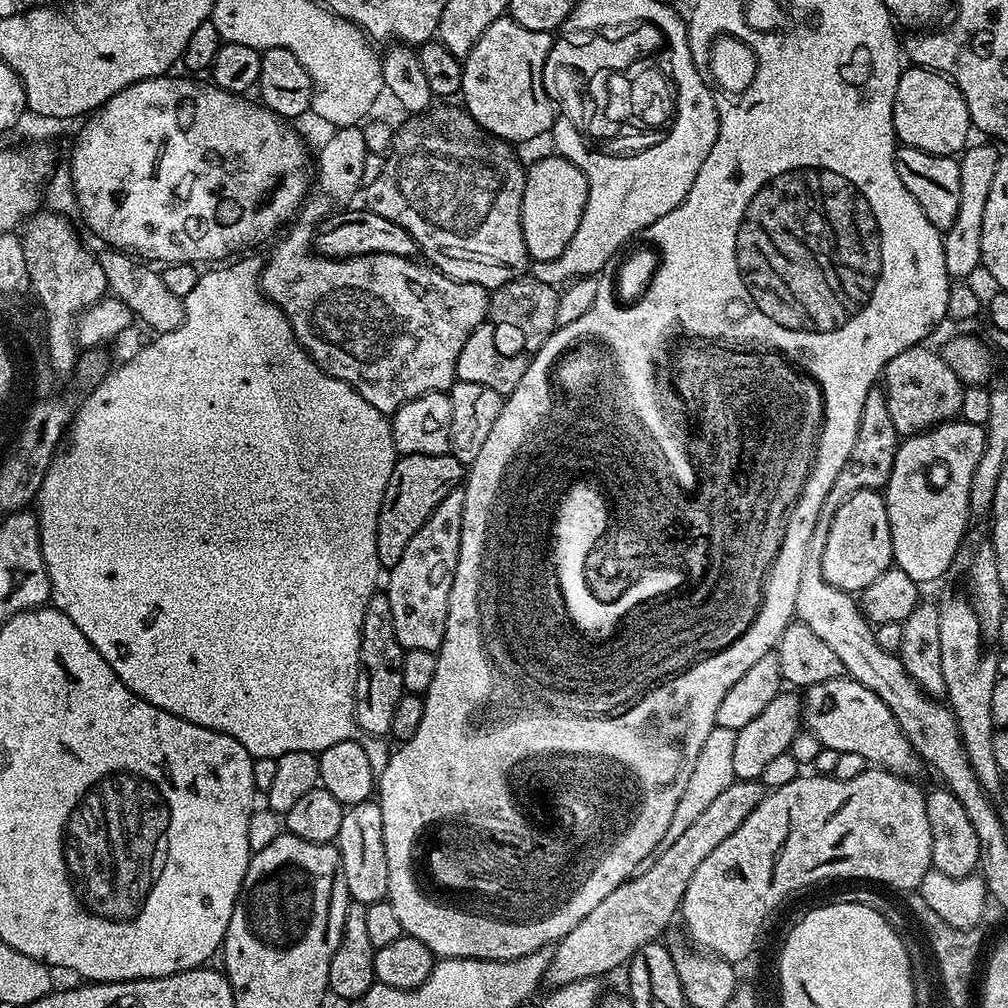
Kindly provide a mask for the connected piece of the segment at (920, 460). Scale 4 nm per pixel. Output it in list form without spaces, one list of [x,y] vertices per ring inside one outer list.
[[[961,418],[899,441],[890,478],[882,489],[890,518],[892,558],[916,585],[947,577],[948,567],[970,527],[968,499],[974,466],[982,458],[985,429]]]

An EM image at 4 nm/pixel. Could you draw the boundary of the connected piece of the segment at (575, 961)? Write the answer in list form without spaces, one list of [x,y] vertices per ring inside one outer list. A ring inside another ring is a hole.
[[[736,780],[728,785],[650,870],[622,882],[618,890],[613,890],[552,948],[552,961],[544,971],[544,980],[550,982],[552,988],[561,988],[570,982],[604,978],[615,968],[623,969],[632,955],[641,952],[646,945],[659,941],[668,923],[677,919],[686,886],[690,886],[690,878],[694,878],[694,870],[706,859],[706,854],[714,850],[714,846],[730,838],[730,834],[746,822],[750,810],[762,802],[765,794],[764,785],[754,780]]]

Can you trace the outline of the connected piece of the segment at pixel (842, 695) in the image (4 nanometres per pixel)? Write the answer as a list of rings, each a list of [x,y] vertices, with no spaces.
[[[841,678],[810,686],[802,696],[802,724],[807,731],[814,734],[814,738],[818,738],[821,748],[838,750],[846,754],[862,754],[862,758],[866,758],[869,765],[884,768],[888,772],[893,772],[895,776],[919,777],[922,761],[910,746],[906,734],[902,734],[898,718],[890,714],[890,706],[886,706],[886,702],[882,702],[882,698],[874,694],[874,690],[862,686],[854,679]]]

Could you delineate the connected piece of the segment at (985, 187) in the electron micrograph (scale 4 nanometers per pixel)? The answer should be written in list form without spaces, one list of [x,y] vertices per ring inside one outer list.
[[[984,138],[981,141],[981,144],[969,143],[959,157],[958,218],[954,218],[954,226],[942,232],[942,255],[946,258],[946,270],[956,282],[967,281],[967,276],[982,264],[982,217],[986,214],[986,198],[990,198],[990,186],[994,182],[994,170],[998,170],[1002,148],[991,139]]]

